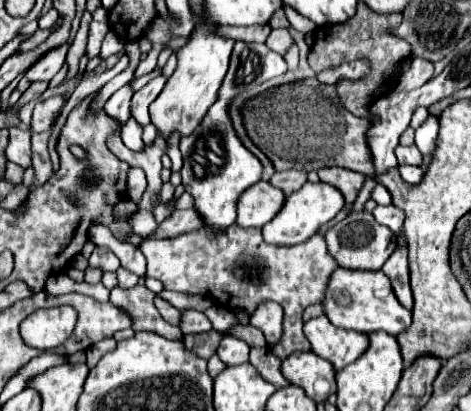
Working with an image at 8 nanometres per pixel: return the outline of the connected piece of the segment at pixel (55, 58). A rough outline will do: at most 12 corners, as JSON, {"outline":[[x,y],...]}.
{"outline":[[70,44],[48,50],[28,68],[30,82],[50,80],[64,66]]}

